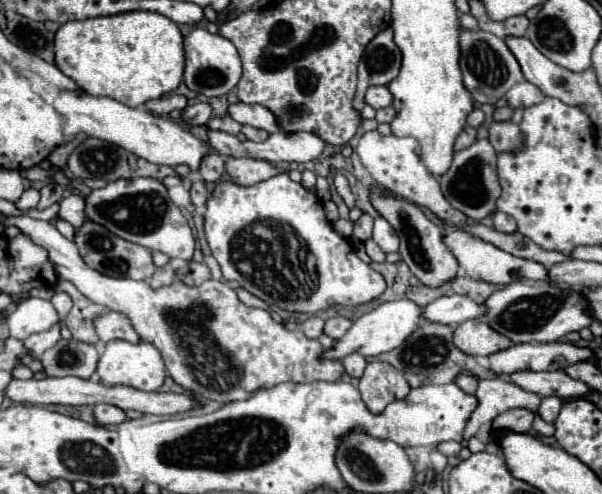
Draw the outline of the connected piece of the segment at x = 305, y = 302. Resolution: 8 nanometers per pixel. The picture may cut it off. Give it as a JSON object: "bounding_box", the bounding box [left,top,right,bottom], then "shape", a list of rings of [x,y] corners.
{"bounding_box":[204,172,386,312],"shape":[[[288,172],[276,174],[252,186],[240,186],[232,180],[218,182],[204,214],[204,232],[212,256],[218,260],[226,280],[240,282],[244,290],[252,292],[270,306],[278,306],[288,312],[322,312],[328,308],[330,300],[342,306],[366,304],[378,298],[386,288],[384,278],[364,264],[356,256],[352,244],[332,228],[320,198],[302,184],[290,180]]]}

